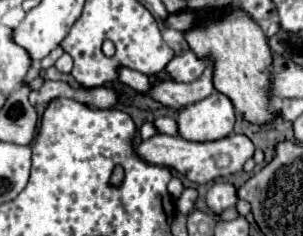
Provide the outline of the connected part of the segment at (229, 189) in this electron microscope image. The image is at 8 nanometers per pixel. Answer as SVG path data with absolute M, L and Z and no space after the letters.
M214 183L208 191L208 207L218 215L224 209L234 207L238 201L236 197L236 189L228 183Z

